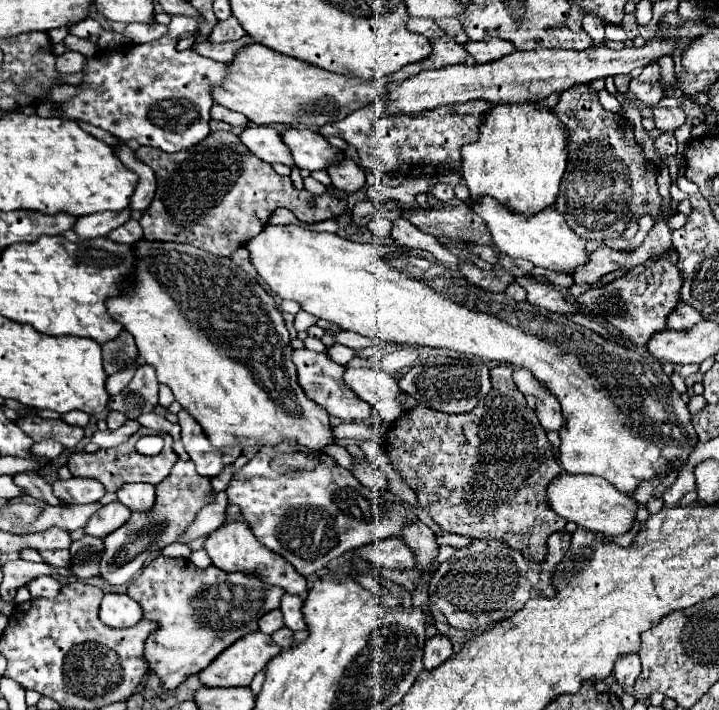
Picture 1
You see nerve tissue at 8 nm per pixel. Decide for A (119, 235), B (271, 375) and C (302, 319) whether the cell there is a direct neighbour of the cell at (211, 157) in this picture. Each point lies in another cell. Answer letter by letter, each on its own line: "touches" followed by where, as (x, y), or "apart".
A: touches (141, 228)
B: touches (187, 243)
C: apart

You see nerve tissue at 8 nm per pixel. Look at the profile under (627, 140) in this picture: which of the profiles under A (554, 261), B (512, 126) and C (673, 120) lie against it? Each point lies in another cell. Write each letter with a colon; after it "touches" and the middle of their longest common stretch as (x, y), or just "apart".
A: touches (567, 223)
B: touches (567, 154)
C: apart

